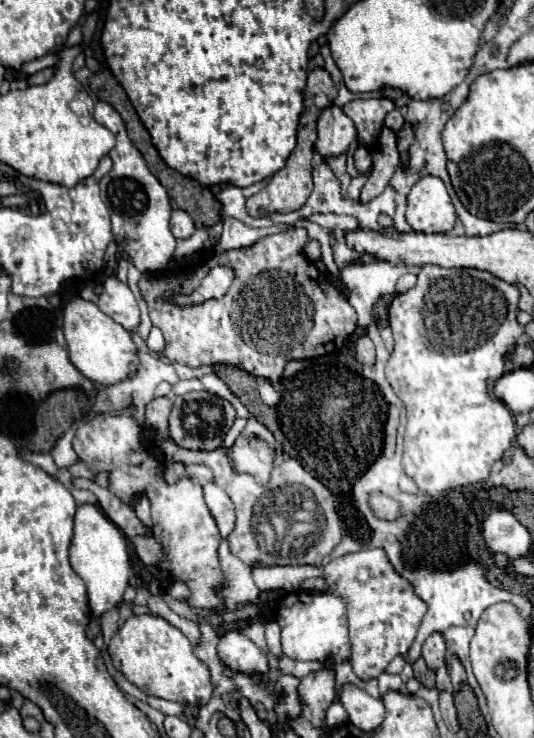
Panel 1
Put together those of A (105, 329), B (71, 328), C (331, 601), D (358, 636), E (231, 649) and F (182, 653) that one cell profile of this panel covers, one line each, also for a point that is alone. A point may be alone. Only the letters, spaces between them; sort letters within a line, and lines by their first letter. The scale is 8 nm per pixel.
A B
C
D
E
F

